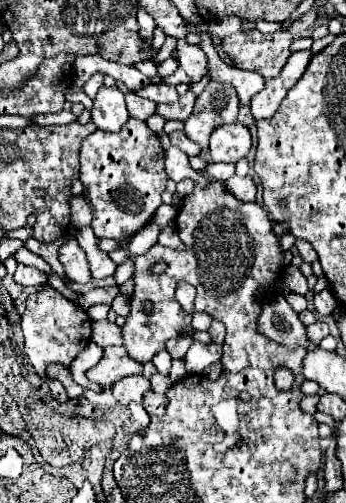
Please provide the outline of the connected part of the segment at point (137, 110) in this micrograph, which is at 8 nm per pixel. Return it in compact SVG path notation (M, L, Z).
M129 93L125 99L127 99L127 111L129 111L129 115L135 117L135 119L147 121L147 119L155 113L155 103L153 103L153 101L149 101L149 107L143 107L143 105L141 105L143 99L137 97L135 93Z

